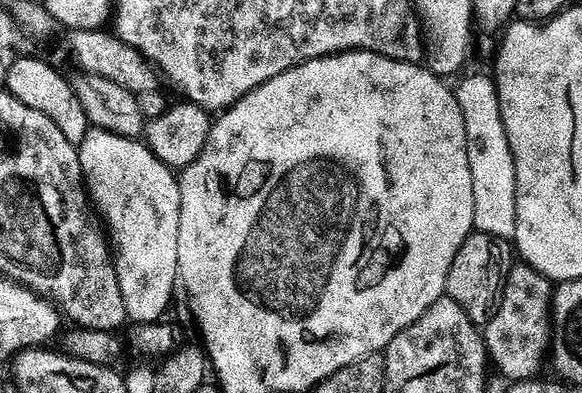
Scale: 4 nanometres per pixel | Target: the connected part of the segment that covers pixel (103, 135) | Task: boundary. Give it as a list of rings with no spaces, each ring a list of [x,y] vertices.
[[[100,129],[90,130],[87,138],[79,144],[81,152],[81,174],[83,176],[84,186],[87,188],[87,194],[91,200],[92,206],[99,212],[104,226],[107,228],[108,238],[111,240],[112,250],[115,252],[115,266],[117,276],[119,277],[119,289],[123,293],[123,305],[125,306],[126,316],[133,319],[137,325],[147,323],[156,323],[164,320],[165,310],[174,302],[173,290],[178,290],[179,276],[177,266],[179,265],[179,217],[181,216],[181,185],[178,176],[170,168],[165,167],[158,161],[153,152],[149,150],[144,142],[135,139],[124,139],[121,135],[112,135],[110,131]]]

